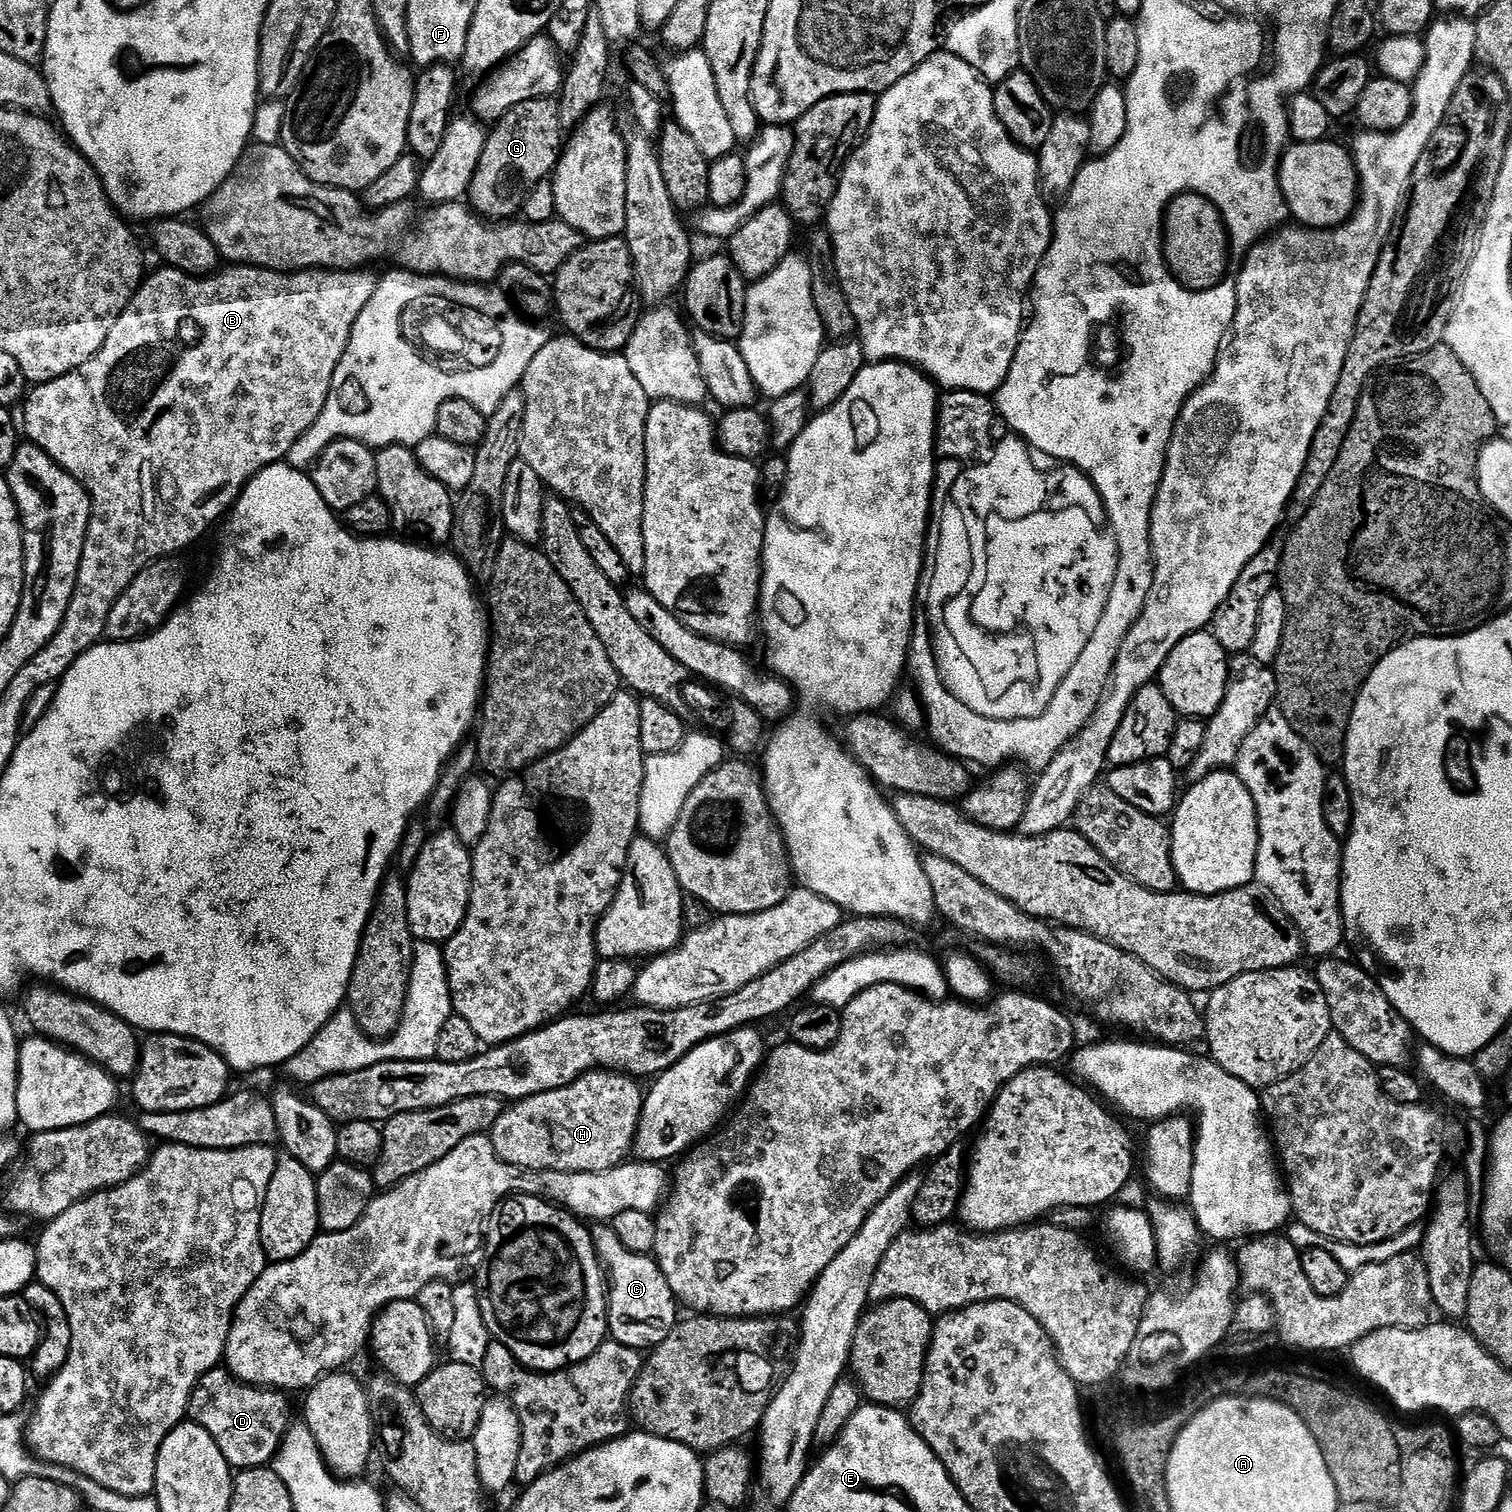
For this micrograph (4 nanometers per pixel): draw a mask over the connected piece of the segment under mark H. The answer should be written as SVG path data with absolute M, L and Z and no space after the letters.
M597 1070L587 1072L584 1076L579 1076L570 1086L543 1092L537 1096L531 1096L525 1100L515 1101L511 1106L505 1107L504 1111L494 1122L490 1133L490 1139L498 1158L502 1158L505 1164L515 1168L527 1168L530 1172L609 1172L611 1168L617 1168L618 1165L625 1163L629 1159L636 1143L636 1131L640 1126L640 1116L644 1110L644 1099L646 1097L645 1089L640 1089L633 1077L615 1070Z

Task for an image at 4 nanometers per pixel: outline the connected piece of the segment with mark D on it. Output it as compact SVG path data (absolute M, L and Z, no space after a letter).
M227 1367L207 1372L196 1384L190 1405L191 1423L200 1424L226 1458L233 1470L263 1468L271 1465L280 1451L284 1438L293 1423L289 1397L279 1390L256 1388L236 1379Z

